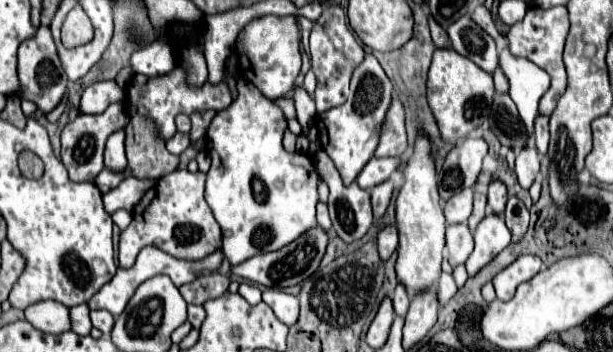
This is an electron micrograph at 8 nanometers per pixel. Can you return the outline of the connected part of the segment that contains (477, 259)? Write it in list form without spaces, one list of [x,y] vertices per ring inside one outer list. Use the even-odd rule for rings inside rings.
[[[487,214],[475,230],[475,250],[467,260],[467,274],[473,276],[477,270],[487,266],[501,250],[511,244],[511,232],[497,214]]]

